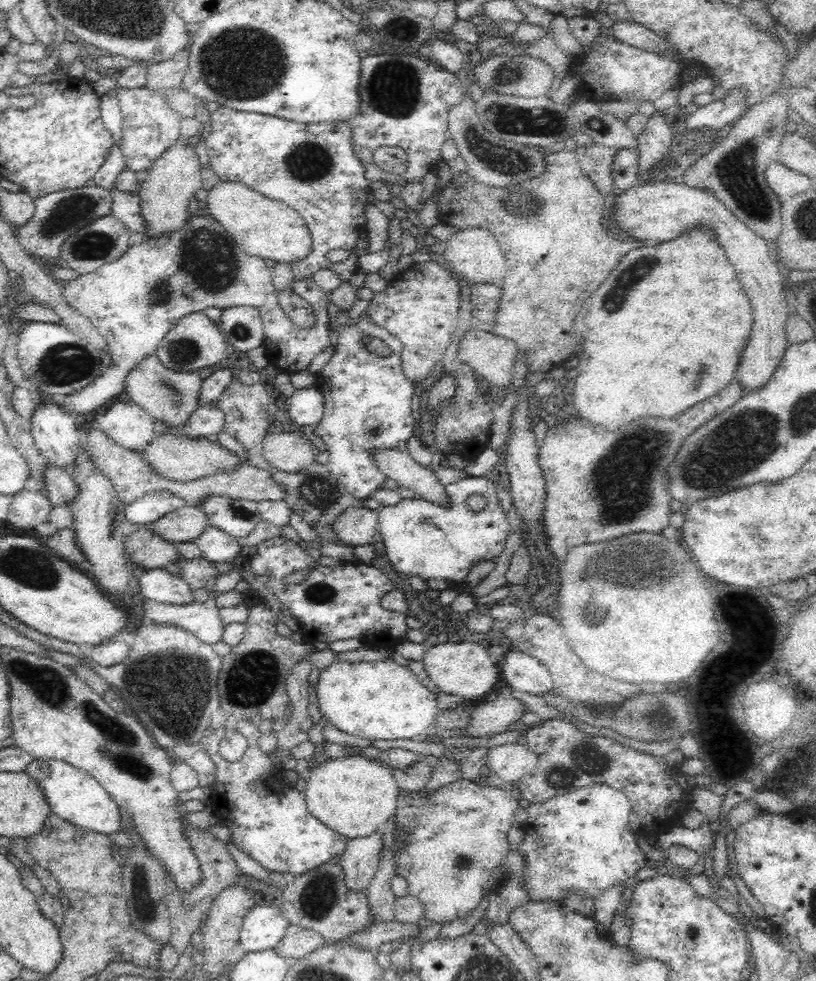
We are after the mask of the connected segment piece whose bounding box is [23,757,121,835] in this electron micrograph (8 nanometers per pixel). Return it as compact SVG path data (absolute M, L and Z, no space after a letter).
M33 758L23 771L33 778L41 788L50 812L62 820L97 833L110 834L121 828L120 808L103 786L88 772L74 768L60 759Z

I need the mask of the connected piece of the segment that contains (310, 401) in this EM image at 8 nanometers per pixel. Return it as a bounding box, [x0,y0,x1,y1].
[288,385,324,429]

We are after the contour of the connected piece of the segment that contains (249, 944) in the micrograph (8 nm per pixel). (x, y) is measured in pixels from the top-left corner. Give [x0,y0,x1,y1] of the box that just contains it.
[237,904,288,953]

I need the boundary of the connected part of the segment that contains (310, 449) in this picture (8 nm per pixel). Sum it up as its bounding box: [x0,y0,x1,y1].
[262,430,317,471]

